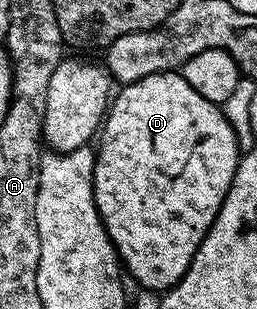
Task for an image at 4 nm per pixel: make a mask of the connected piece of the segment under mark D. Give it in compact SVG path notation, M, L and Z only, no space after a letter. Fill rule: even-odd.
M162 71L149 77L141 77L141 81L120 86L117 94L112 98L107 114L101 124L101 134L98 136L97 150L95 151L95 168L93 169L93 197L97 205L97 213L105 225L111 244L115 247L115 253L119 262L136 279L137 282L151 293L166 293L175 287L181 277L189 269L201 241L209 233L221 205L225 201L225 193L229 193L229 185L237 173L237 165L241 158L241 152L237 145L237 137L229 125L229 121L223 115L223 108L218 103L211 103L189 81L183 79L182 74L175 71Z

